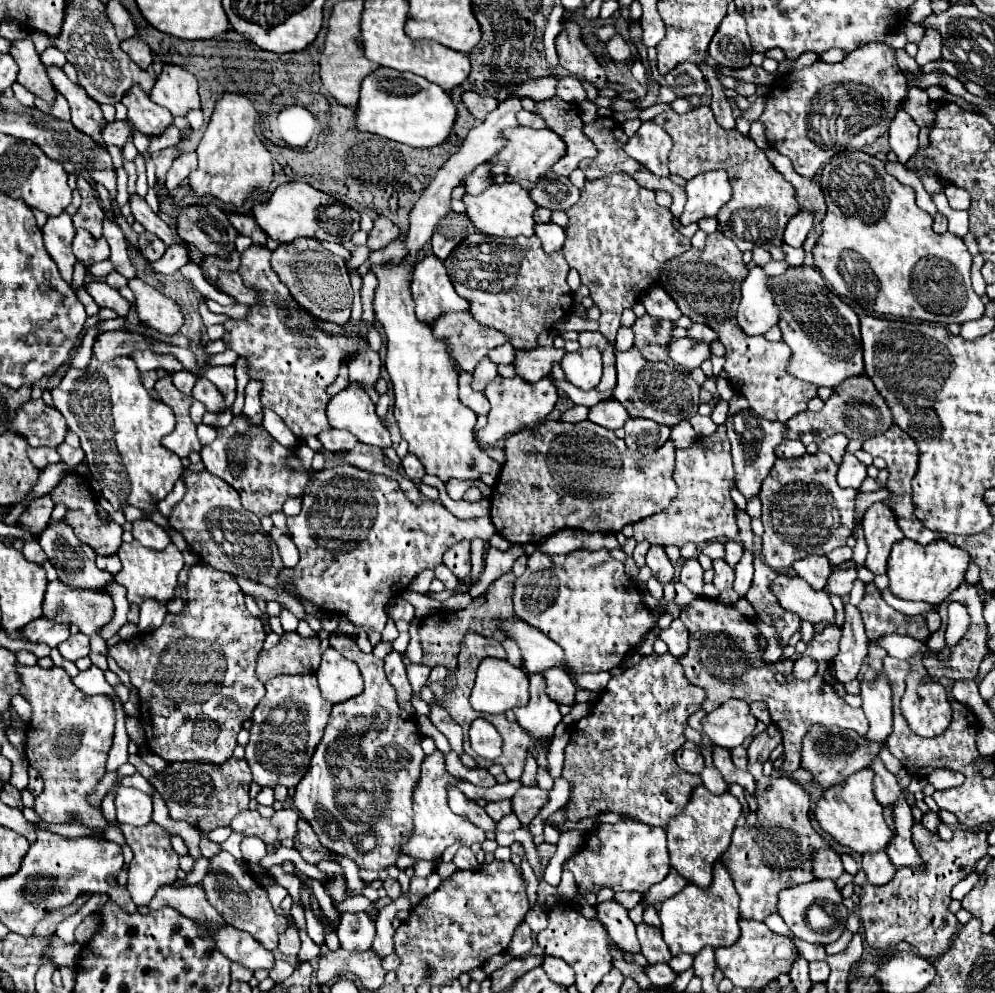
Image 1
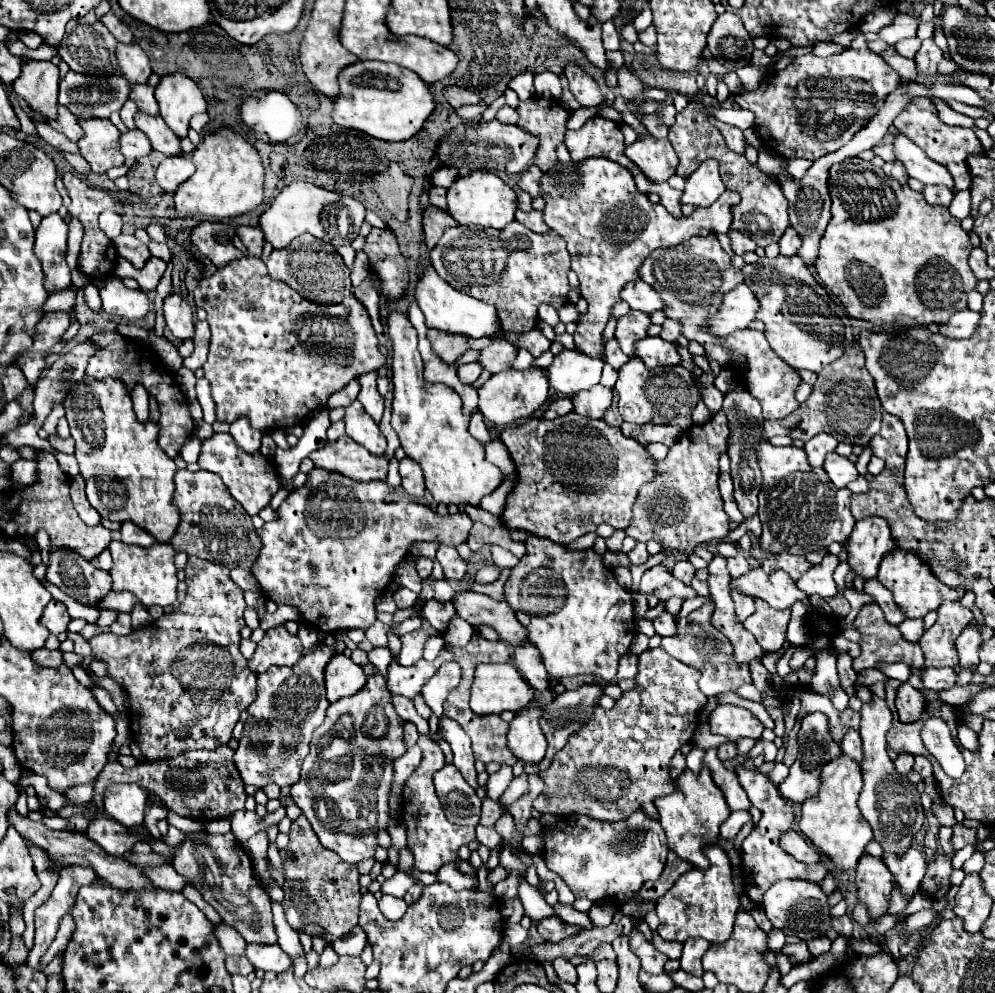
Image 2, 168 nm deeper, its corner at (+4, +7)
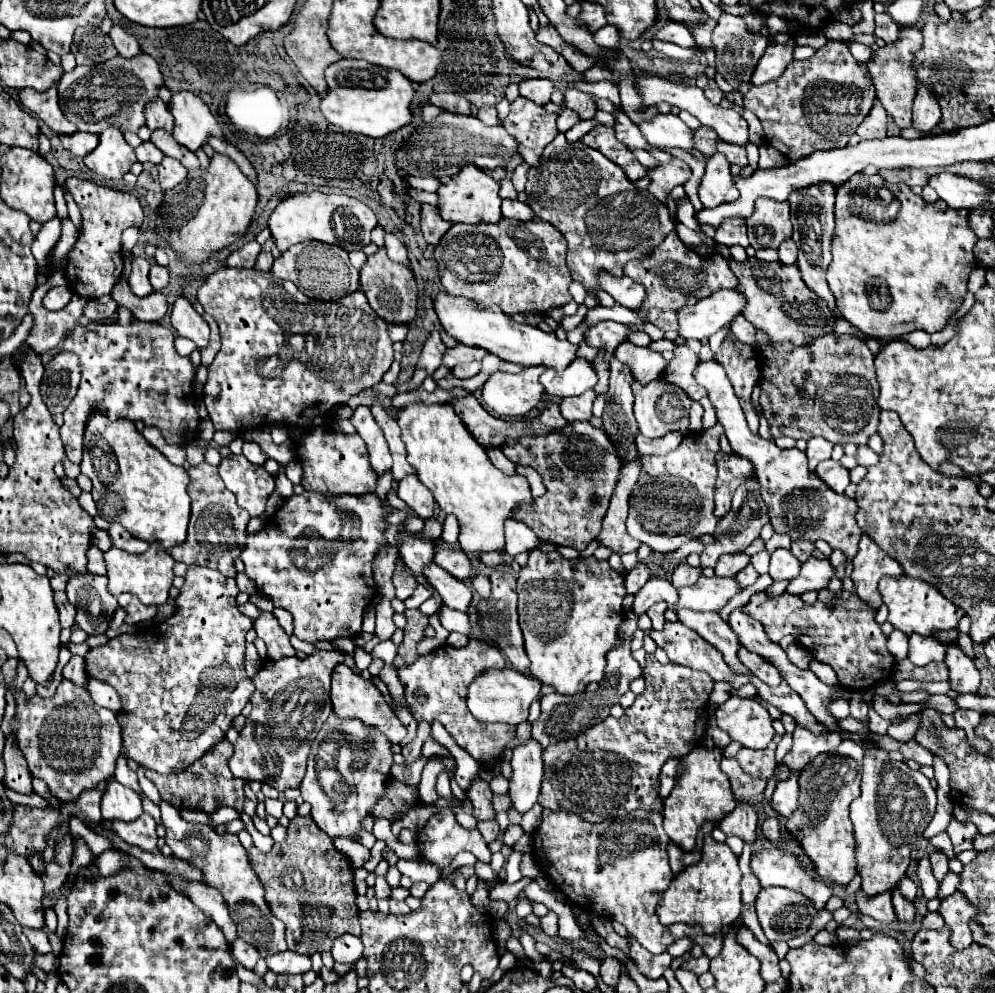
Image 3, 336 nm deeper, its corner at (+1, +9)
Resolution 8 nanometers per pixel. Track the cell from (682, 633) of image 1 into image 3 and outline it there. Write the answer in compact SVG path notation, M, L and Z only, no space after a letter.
M659 602L655 606L651 606L651 610L647 610L651 622L653 622L653 630L663 630L663 624L665 624L665 618L663 618L663 612L667 610L667 604L665 602Z

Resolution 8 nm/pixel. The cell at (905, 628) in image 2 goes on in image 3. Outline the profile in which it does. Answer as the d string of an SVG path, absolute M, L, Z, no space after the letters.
M913 632L909 636L909 660L913 664L929 664L929 662L939 662L945 658L945 644L929 638L929 636L921 636L917 632Z

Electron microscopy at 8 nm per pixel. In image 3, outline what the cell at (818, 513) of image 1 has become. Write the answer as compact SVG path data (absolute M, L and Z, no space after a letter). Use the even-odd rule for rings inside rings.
M715 360L701 362L695 370L695 380L707 388L709 400L717 410L717 420L723 424L733 452L753 464L755 474L761 482L761 494L767 504L773 530L777 534L791 536L791 540L825 540L829 546L843 550L847 558L853 558L857 554L857 542L863 532L859 530L855 520L855 500L845 494L833 492L815 472L809 472L807 456L799 448L783 450L773 440L765 440L749 430L745 414L739 406L739 398L735 396L733 386L721 364L717 364ZM819 488L823 488L823 496L817 494Z

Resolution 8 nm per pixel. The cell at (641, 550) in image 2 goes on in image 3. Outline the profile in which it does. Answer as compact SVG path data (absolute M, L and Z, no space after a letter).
M637 562L635 568L627 572L627 578L625 578L625 588L627 588L627 592L629 592L629 594L635 594L635 592L647 582L649 576L651 576L649 566L647 566L645 562Z

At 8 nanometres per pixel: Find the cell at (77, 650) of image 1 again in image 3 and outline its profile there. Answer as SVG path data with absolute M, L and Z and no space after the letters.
M71 656L71 660L67 662L67 666L63 668L63 676L71 678L71 682L75 682L77 686L85 686L87 682L87 674L85 674L85 658L83 656Z

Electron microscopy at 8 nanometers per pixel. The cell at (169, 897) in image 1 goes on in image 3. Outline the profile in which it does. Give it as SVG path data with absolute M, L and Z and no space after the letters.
M237 938L237 940L233 942L233 956L235 956L245 968L253 968L255 962L259 960L259 952L257 952L251 944L247 944L245 940L241 940L241 938Z

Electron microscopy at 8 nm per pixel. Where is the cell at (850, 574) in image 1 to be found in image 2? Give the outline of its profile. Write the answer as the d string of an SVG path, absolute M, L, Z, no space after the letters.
M826 554L822 558L820 564L812 566L808 572L804 572L804 576L800 576L800 580L796 580L796 586L806 594L806 596L822 596L822 598L830 598L836 596L836 584L832 578L834 568L838 566L838 556Z

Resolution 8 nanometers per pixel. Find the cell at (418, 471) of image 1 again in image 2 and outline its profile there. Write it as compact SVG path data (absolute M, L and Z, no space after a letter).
M404 458L400 462L400 478L402 478L402 488L408 496L412 498L422 498L426 488L424 488L424 478L420 466L412 458Z

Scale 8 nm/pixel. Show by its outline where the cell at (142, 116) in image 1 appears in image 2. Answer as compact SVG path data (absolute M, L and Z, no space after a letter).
M138 112L136 126L148 136L154 150L166 156L184 156L180 148L180 138L166 126L166 122L160 116L152 118L152 116L144 116L142 112Z

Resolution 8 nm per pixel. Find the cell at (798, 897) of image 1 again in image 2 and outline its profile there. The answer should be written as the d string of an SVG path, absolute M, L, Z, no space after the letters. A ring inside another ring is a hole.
M780 880L776 882L772 888L768 888L768 892L764 894L762 900L762 910L766 912L768 920L772 922L774 930L782 930L786 936L798 936L800 940L810 940L816 938L818 932L806 932L806 930L818 930L818 920L828 920L828 900L826 894L822 892L822 888L818 884L810 884L804 880ZM810 910L812 916L804 916L804 912ZM814 920L814 924L812 924ZM804 924L804 930L802 930Z

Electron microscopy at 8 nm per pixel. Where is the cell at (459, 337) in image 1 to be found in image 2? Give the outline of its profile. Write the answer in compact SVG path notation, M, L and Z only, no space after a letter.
M428 330L428 340L432 344L432 352L446 364L452 364L460 354L464 354L468 350L466 336Z

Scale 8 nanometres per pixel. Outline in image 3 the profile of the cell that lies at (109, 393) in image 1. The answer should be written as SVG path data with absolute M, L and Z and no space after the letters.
M99 410L85 426L81 474L93 482L93 500L97 512L107 522L121 522L137 538L161 544L163 550L181 544L187 536L191 500L187 494L189 476L185 468L171 464L155 446L151 446L135 424L127 418L109 420Z

